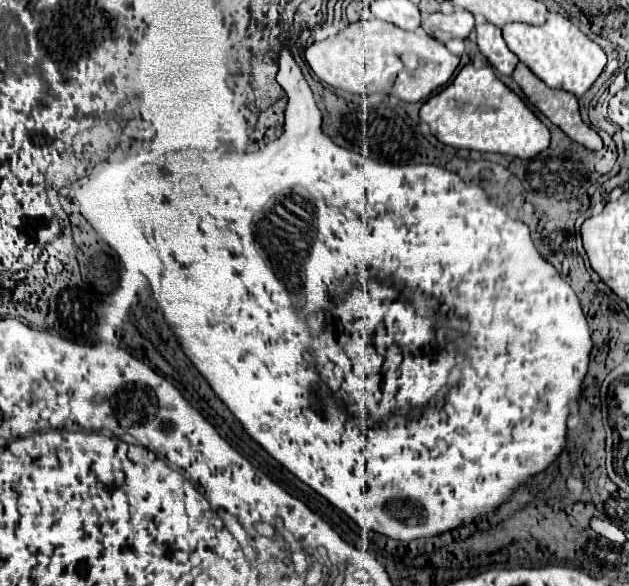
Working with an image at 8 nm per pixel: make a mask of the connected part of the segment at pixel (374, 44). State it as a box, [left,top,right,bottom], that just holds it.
[306,18,460,102]

